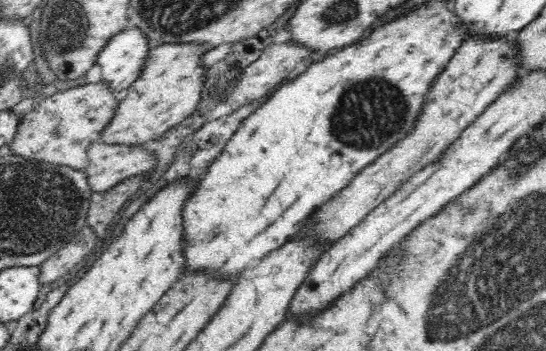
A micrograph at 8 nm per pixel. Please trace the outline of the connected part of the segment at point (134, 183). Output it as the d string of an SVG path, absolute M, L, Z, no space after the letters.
M143 176L130 177L122 180L103 193L94 193L88 202L86 225L94 231L98 240L104 237L112 218L122 210L122 206L132 198L132 194L142 186Z

